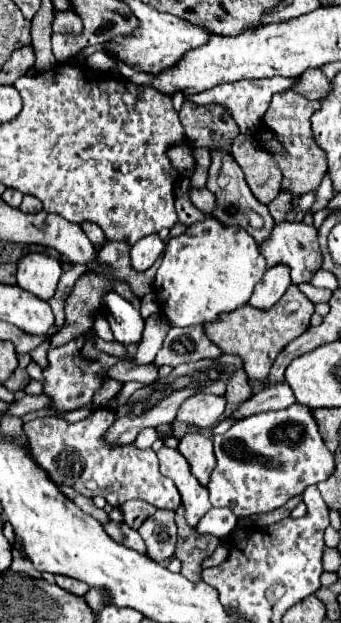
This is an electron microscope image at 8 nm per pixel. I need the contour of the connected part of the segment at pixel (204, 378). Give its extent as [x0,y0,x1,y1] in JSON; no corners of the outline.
[105,355,241,445]

